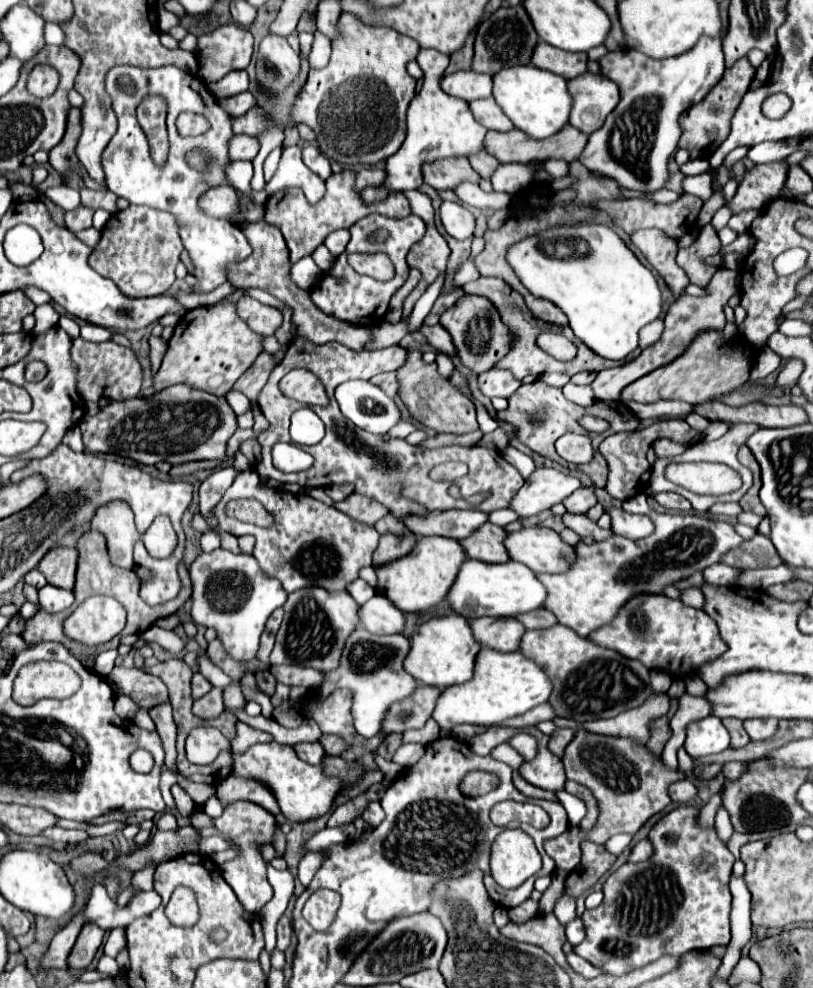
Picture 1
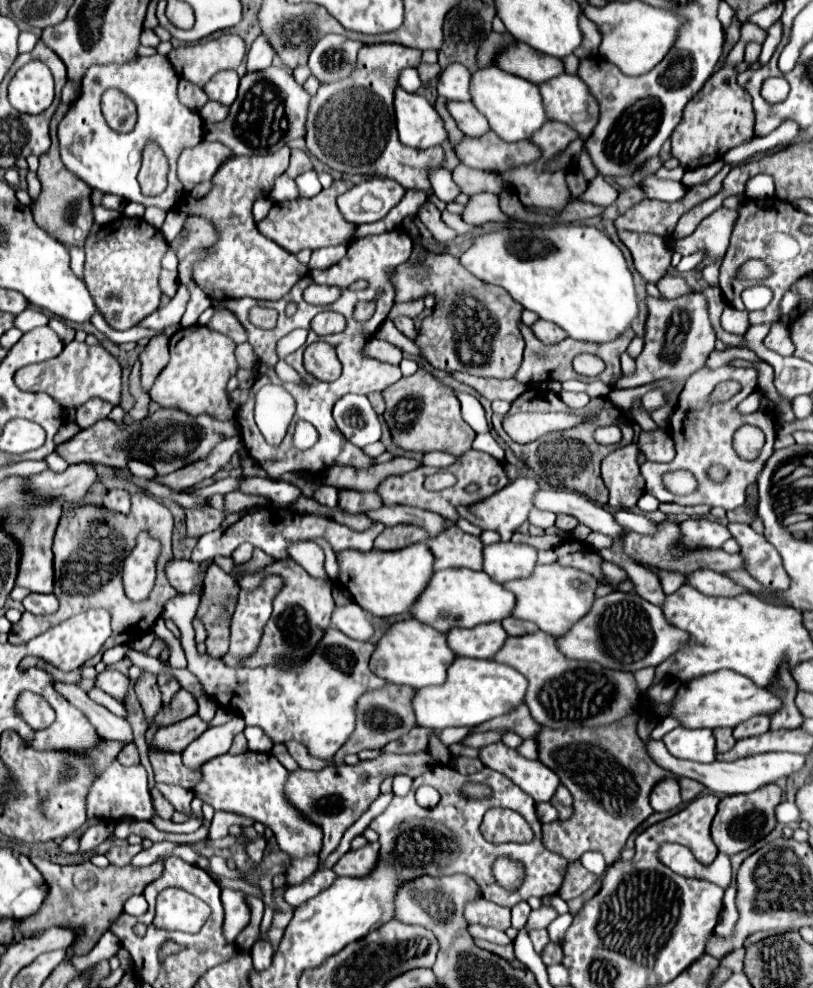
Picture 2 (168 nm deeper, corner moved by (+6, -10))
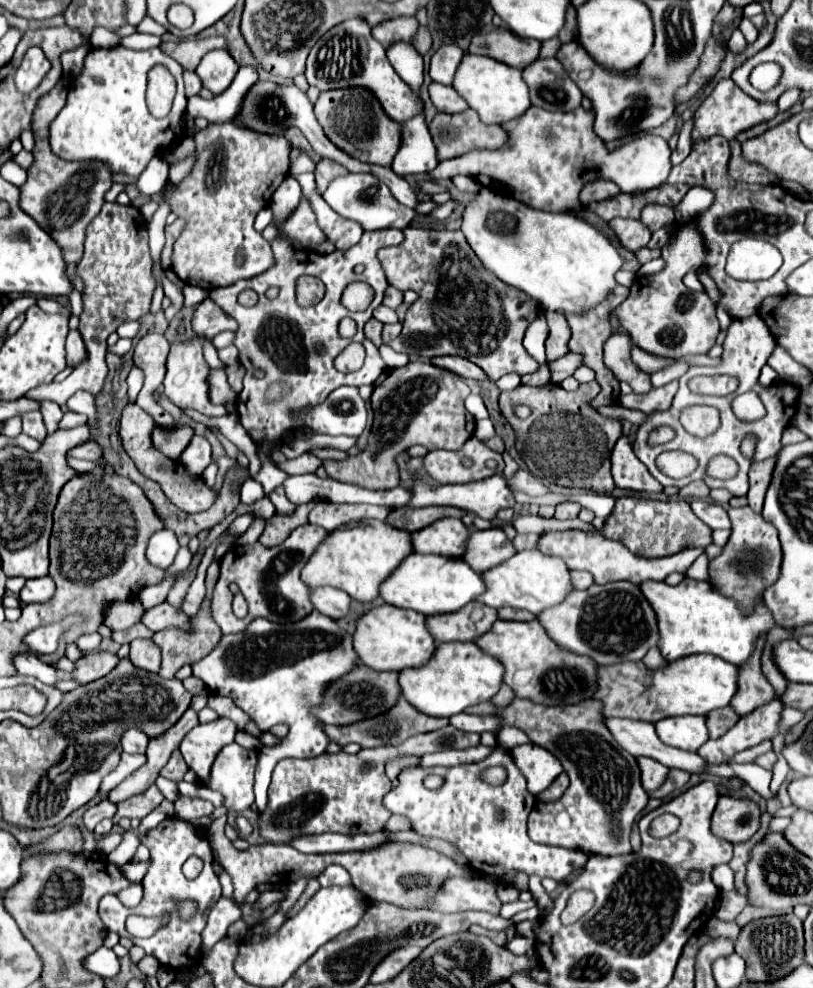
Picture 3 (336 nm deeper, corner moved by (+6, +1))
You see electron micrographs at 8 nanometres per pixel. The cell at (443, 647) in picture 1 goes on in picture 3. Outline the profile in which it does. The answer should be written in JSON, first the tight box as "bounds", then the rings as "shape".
{"bounds":[354,605,434,671],"shape":[[[378,605],[356,621],[354,649],[360,661],[374,671],[400,671],[406,667],[424,665],[434,653],[434,639],[424,625],[424,615],[418,611],[400,609],[394,605]]]}

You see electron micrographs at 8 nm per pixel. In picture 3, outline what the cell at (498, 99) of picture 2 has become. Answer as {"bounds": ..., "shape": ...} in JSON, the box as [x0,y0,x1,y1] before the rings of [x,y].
{"bounds":[452,53,530,125],"shape":[[[466,53],[464,61],[460,63],[460,69],[456,71],[452,87],[468,103],[468,107],[478,113],[480,121],[484,123],[498,125],[516,119],[530,107],[530,93],[528,93],[528,85],[522,79],[522,71],[512,69],[510,65],[502,65],[500,61],[490,57]]]}

